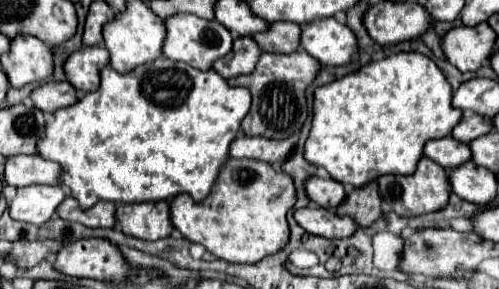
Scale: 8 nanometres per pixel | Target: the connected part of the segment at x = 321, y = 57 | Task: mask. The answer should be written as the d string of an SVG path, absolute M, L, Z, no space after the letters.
M334 17L302 27L302 47L322 65L348 65L356 55L356 35Z

